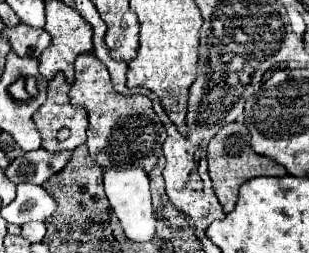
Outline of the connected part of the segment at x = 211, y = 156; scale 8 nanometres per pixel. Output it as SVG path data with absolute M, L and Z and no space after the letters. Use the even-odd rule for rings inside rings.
M227 124L223 126L209 142L207 146L207 162L209 162L209 176L213 180L213 190L223 206L225 212L231 212L235 202L237 202L237 192L239 192L239 186L243 182L247 182L249 178L255 178L255 176L285 176L287 170L279 164L275 164L271 158L265 158L265 156L259 156L251 150L251 144L249 144L249 132L243 124Z

